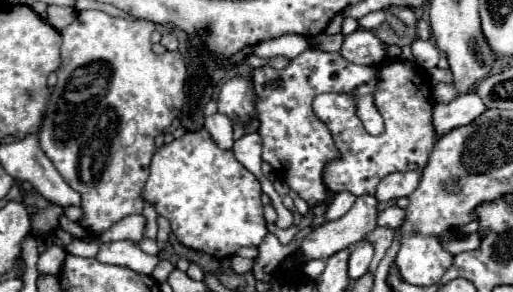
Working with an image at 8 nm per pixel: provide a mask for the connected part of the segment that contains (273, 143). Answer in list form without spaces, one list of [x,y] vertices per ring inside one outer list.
[[[307,49],[299,57],[295,57],[285,69],[273,69],[269,65],[257,67],[253,69],[253,83],[255,83],[255,93],[259,95],[259,121],[261,121],[259,135],[263,141],[263,161],[267,161],[275,169],[275,173],[283,177],[283,181],[293,191],[297,191],[299,197],[305,199],[309,205],[311,205],[311,199],[327,199],[327,191],[323,191],[323,163],[327,163],[327,159],[333,159],[337,151],[327,125],[315,119],[313,107],[311,107],[315,95],[331,93],[331,91],[351,91],[359,99],[357,111],[365,129],[373,135],[383,133],[383,119],[375,109],[375,105],[371,103],[371,91],[375,89],[375,67],[355,65],[347,61],[339,51],[325,53],[325,51]]]

